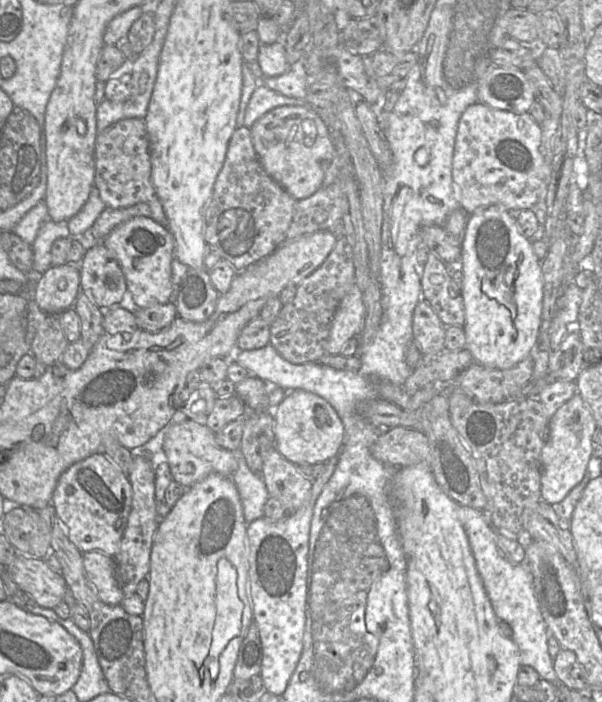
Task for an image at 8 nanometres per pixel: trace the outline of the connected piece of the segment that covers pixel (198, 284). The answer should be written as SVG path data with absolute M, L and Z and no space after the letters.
M189 268L174 288L171 303L176 306L178 317L202 323L214 313L219 296L209 271Z

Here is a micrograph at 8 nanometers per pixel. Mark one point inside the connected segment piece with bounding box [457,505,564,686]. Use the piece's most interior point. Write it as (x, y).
(509, 587)

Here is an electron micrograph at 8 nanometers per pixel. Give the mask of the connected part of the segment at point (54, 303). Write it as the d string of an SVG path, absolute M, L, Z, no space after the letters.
M79 263L51 265L35 282L33 301L47 314L59 314L73 308L81 290Z

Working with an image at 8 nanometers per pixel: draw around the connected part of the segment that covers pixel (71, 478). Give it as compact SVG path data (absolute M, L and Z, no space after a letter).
M94 454L63 472L53 493L52 505L68 538L81 553L97 551L114 558L128 523L132 496L128 476L105 454Z

